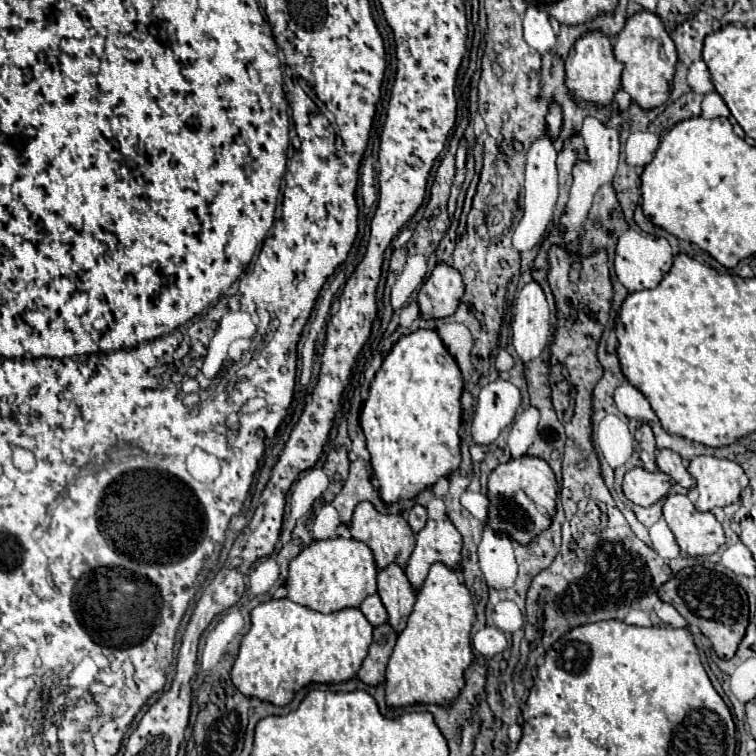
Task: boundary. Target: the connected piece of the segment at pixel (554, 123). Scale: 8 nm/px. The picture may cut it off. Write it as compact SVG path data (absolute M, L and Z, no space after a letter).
M552 103L552 109L550 109L548 117L546 117L546 133L548 133L548 137L552 141L558 139L560 127L562 127L562 113L560 113L560 107L556 103Z

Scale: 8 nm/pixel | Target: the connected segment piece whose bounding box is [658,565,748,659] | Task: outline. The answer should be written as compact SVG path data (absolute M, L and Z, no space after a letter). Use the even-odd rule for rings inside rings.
M700 565L686 567L658 589L658 597L674 605L690 625L696 625L712 641L712 647L718 657L734 657L748 627L748 597L746 591L734 579Z

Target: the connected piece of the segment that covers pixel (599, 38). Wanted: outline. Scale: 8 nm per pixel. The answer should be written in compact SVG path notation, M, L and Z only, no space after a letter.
M600 31L586 33L580 41L576 41L566 59L566 87L572 95L572 101L578 105L594 103L596 109L610 107L616 91L620 89L620 73L622 65L614 59L610 39L604 37Z

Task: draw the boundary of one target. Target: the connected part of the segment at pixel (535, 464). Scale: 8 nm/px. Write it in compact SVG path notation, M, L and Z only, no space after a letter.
M524 455L520 459L510 459L508 463L498 465L488 475L488 521L486 525L496 535L506 535L508 539L528 545L542 531L546 531L556 513L558 483L550 465L538 457Z

